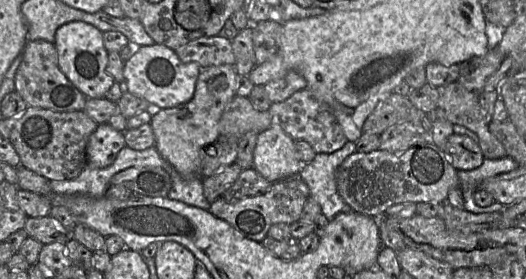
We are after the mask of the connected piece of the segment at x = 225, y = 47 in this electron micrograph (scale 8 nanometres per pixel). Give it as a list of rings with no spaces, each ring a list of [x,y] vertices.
[[[205,37],[191,41],[176,50],[183,62],[196,62],[201,69],[217,65],[234,65],[231,41],[224,37]]]

